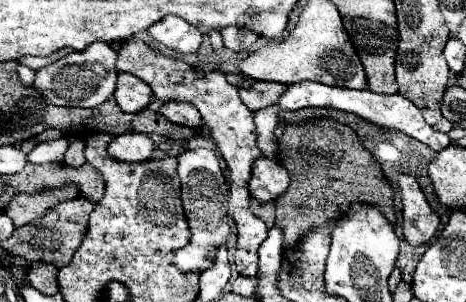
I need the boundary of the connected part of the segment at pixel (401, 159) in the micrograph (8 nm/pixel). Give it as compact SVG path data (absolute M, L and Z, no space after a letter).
M301 108L301 110L295 110L295 112L283 112L281 114L281 122L283 124L291 124L293 120L307 120L307 116L329 116L333 120L341 120L343 124L347 124L349 128L353 128L357 132L357 136L363 140L365 148L369 152L375 154L375 158L379 160L383 172L385 172L385 178L395 182L399 174L411 174L415 176L417 180L421 180L421 176L427 176L427 166L431 162L431 158L435 156L433 150L425 148L421 142L415 142L413 138L401 134L401 132L391 132L391 130L385 130L385 128L377 128L377 124L373 126L373 122L367 122L363 118L359 118L357 114L347 114L343 110L335 110L335 108Z

